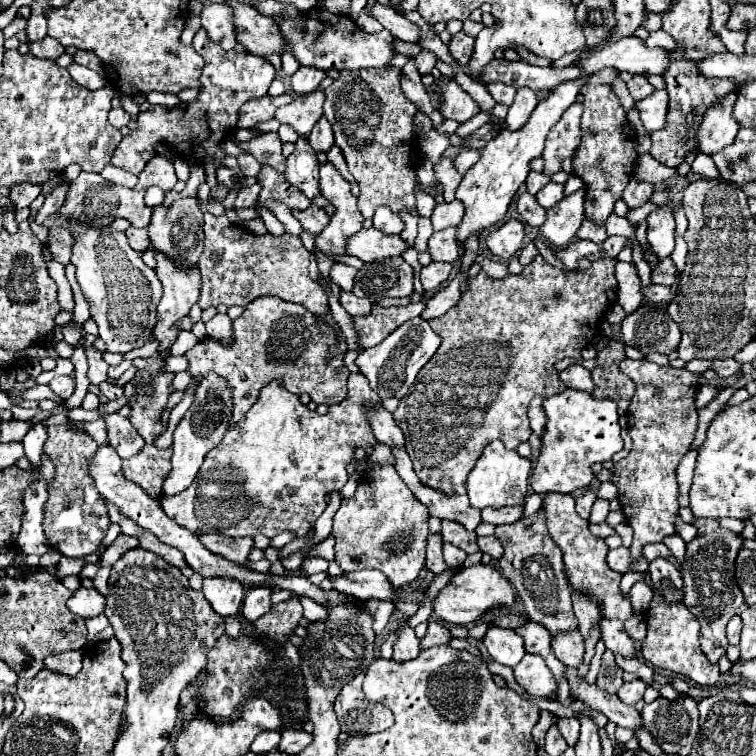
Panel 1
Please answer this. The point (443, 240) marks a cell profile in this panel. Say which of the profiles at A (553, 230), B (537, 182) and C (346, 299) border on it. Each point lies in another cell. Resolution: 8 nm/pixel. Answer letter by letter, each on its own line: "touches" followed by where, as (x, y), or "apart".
A: apart
B: apart
C: apart

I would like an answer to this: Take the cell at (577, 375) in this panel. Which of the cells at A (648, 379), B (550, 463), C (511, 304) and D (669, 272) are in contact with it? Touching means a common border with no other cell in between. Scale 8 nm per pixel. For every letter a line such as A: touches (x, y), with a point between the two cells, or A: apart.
A: apart
B: touches (578, 390)
C: touches (561, 381)
D: apart

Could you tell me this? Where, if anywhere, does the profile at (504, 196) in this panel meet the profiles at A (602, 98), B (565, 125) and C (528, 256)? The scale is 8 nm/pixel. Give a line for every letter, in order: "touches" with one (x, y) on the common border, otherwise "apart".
A: touches (584, 84)
B: touches (554, 126)
C: apart

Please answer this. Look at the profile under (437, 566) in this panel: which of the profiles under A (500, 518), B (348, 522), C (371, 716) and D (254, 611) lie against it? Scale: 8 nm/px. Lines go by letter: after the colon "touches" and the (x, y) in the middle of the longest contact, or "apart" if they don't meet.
A: apart
B: touches (426, 549)
C: apart
D: apart

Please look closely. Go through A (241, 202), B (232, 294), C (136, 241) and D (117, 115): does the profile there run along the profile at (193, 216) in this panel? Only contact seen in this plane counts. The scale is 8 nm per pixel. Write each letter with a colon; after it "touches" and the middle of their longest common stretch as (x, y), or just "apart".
A: apart
B: touches (203, 238)
C: touches (148, 237)
D: apart

